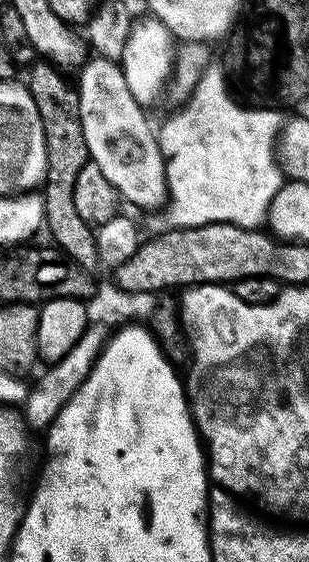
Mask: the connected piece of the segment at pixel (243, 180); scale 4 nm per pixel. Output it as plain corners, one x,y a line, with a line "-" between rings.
216,63
209,64
197,85
179,106
178,109
181,109
158,129
160,151
164,156
164,178
168,180
164,221
165,226
174,229
193,229
215,221
240,225
244,229
263,226
269,216
271,201
286,181
278,160
278,138
282,133
281,114
271,107
245,107
230,92
229,78
225,70
221,69

